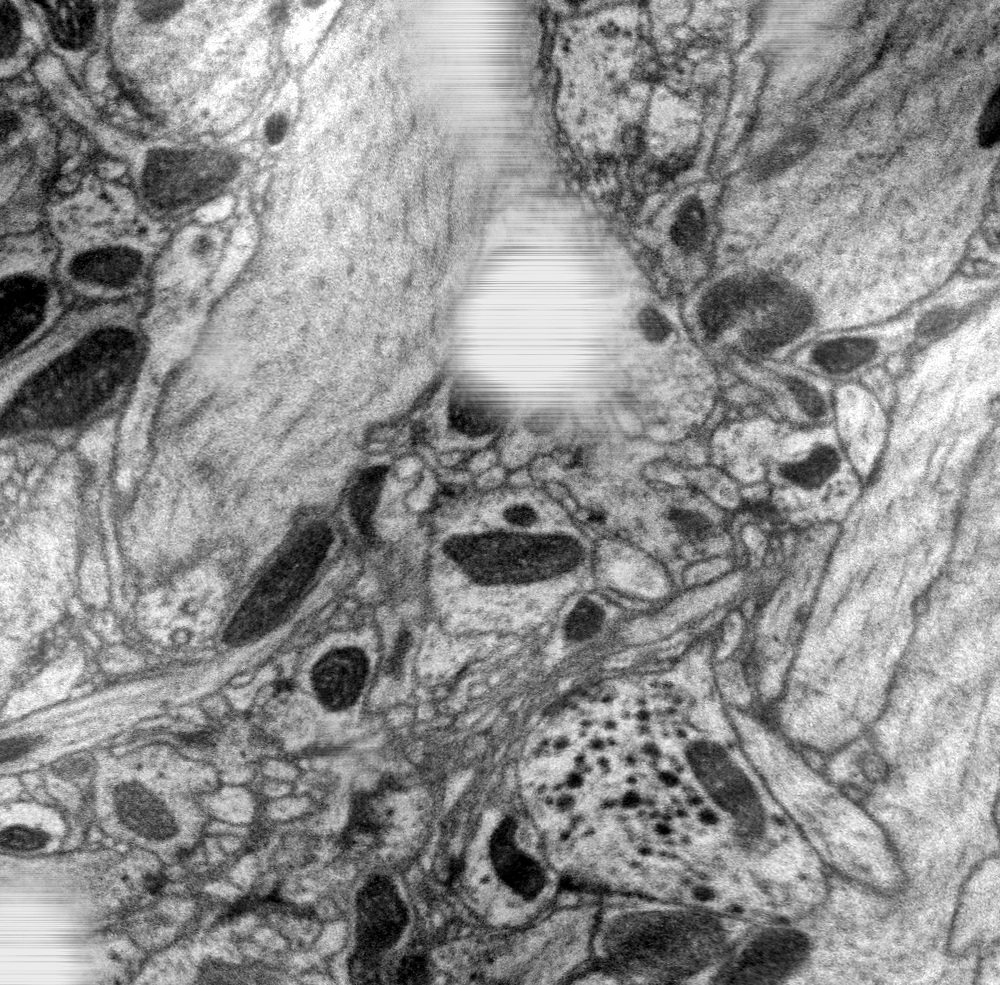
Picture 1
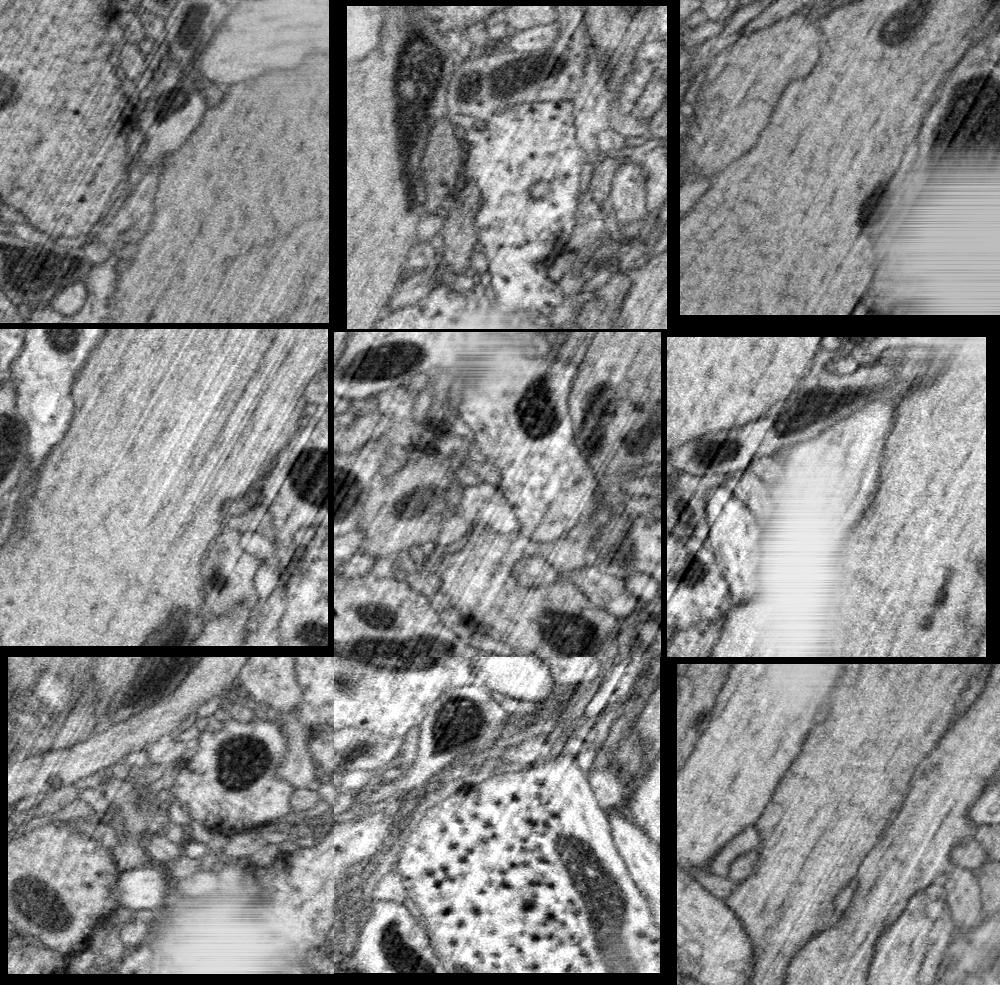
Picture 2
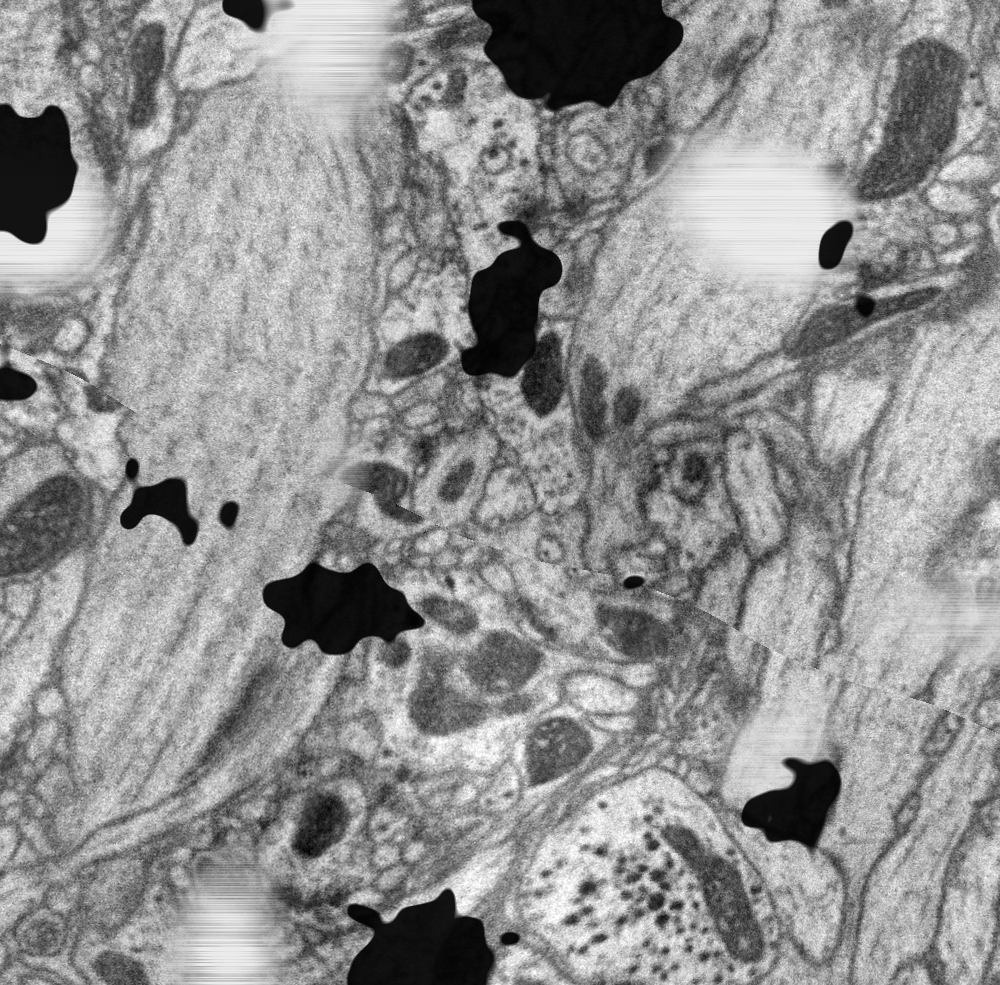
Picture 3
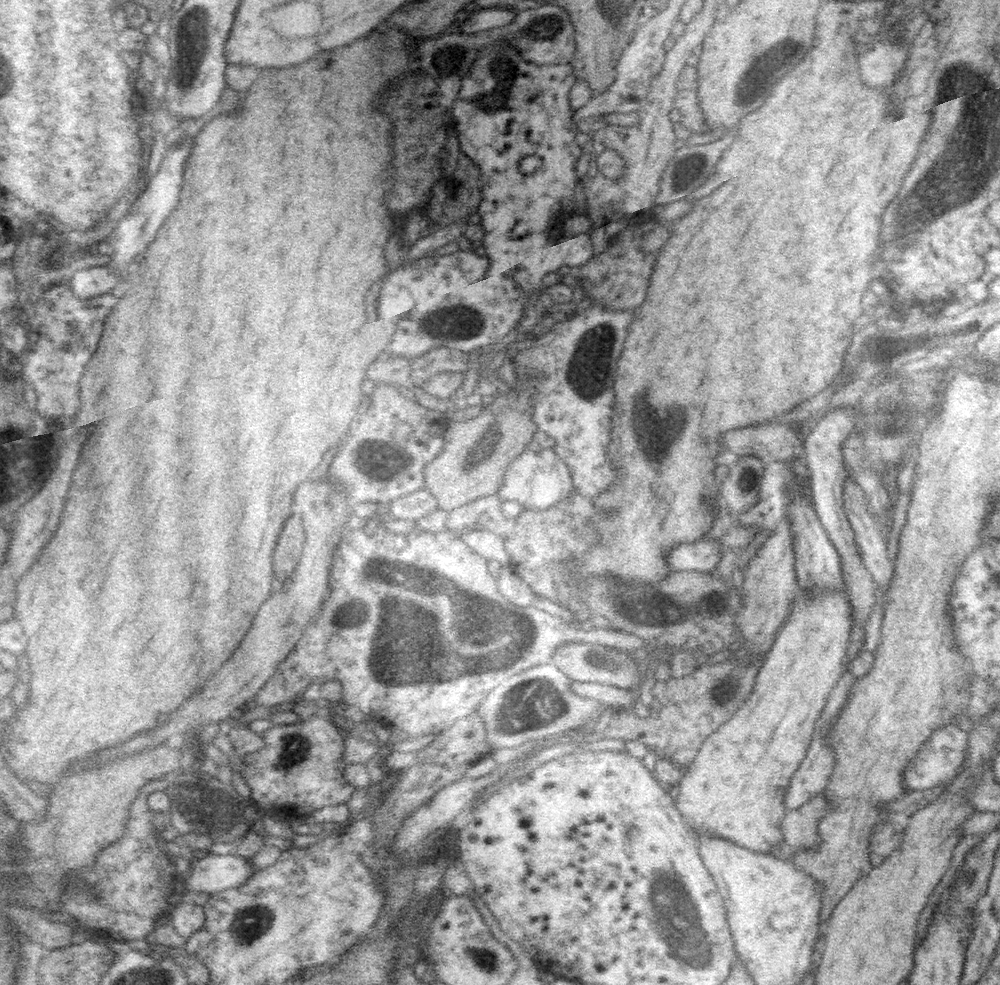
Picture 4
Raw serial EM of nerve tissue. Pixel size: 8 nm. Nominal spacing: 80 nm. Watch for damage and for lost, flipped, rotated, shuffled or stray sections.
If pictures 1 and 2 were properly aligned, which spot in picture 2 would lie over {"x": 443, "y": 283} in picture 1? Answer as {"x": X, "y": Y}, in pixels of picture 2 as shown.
{"x": 285, "y": 366}

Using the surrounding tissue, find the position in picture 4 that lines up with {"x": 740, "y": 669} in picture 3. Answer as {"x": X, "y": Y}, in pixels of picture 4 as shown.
{"x": 735, "y": 658}

